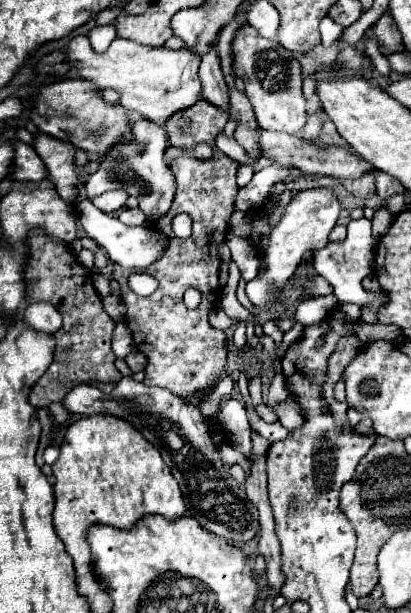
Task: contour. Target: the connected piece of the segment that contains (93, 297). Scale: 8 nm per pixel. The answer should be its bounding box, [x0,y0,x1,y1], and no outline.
[25,228,121,408]

